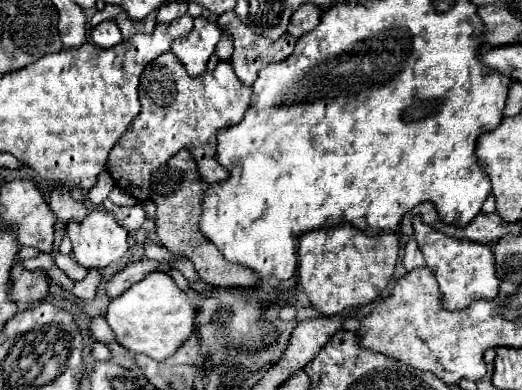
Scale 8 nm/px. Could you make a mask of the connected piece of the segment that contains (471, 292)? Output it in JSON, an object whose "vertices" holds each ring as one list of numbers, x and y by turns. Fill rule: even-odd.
{"vertices":[[420,216,412,218,414,224,414,238,426,258,426,266,432,270,440,284,440,292,444,298,446,310,464,310,474,300,480,298,496,298,498,296,498,278,494,270,494,256,492,250,484,244,476,244,472,240,458,240,442,234,440,230,432,230,428,224,422,222]]}

